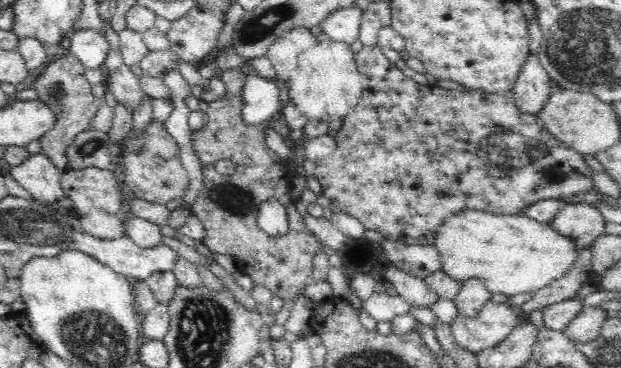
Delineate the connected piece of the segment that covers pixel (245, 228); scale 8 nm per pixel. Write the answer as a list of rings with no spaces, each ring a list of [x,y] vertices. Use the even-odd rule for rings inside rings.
[[[229,69],[229,71],[221,73],[220,80],[225,84],[225,93],[219,99],[204,105],[204,110],[207,114],[206,124],[197,131],[192,132],[193,147],[202,163],[203,187],[201,187],[201,191],[199,191],[197,199],[192,203],[190,210],[192,215],[197,217],[203,224],[205,230],[204,245],[213,253],[232,255],[236,258],[237,269],[243,274],[250,275],[253,285],[263,285],[274,296],[288,300],[294,297],[303,286],[311,282],[313,257],[319,249],[323,250],[325,245],[317,237],[311,236],[311,231],[307,231],[299,211],[295,208],[295,201],[288,196],[289,179],[293,178],[293,174],[289,172],[284,160],[265,144],[265,131],[268,128],[273,128],[271,125],[272,117],[259,125],[247,125],[243,121],[241,110],[243,107],[242,89],[245,78],[246,75],[243,70]],[[219,159],[233,161],[235,163],[235,173],[230,176],[219,174],[213,166]],[[271,197],[282,203],[287,210],[290,221],[288,237],[269,235],[259,229],[256,223],[258,207],[263,201],[267,201]]]

